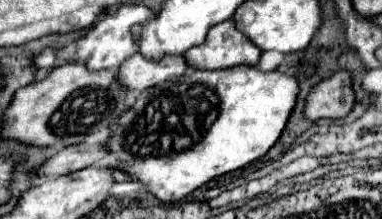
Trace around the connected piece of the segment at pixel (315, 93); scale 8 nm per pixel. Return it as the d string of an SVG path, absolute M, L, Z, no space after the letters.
M341 70L321 80L309 90L303 106L303 116L305 120L311 122L323 118L337 120L347 116L353 106L355 106L355 96L351 90L351 76L349 72Z

